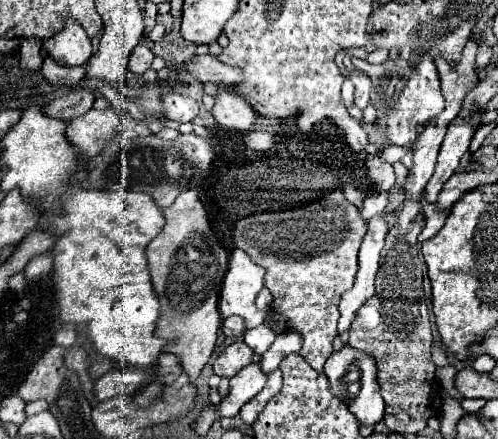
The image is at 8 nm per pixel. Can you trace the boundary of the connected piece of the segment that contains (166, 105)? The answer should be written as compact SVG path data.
M165 94L161 98L163 114L173 122L191 122L199 114L199 104L193 98L181 94Z

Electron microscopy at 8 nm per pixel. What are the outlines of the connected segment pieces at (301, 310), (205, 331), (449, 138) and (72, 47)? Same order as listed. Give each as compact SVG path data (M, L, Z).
M339 186L309 204L277 212L257 212L237 220L233 226L235 246L265 268L265 286L273 294L271 312L281 314L287 328L303 336L299 354L319 374L333 352L339 296L355 282L357 252L365 228L365 220L347 202Z
M195 188L181 192L169 208L163 208L163 216L165 226L145 252L151 284L161 304L155 336L169 342L163 346L163 352L175 354L181 360L183 372L193 382L209 362L217 340L217 330L221 326L217 298L229 262L227 252L217 244L211 232L207 212Z
M473 112L467 118L457 118L449 124L447 134L441 142L441 150L437 156L437 164L435 164L435 172L431 176L431 180L425 186L425 200L427 202L435 202L443 184L455 174L461 156L469 150L469 142L473 138L473 130L477 128L479 122L479 114L481 112Z
M71 18L67 20L65 28L53 38L45 40L43 46L47 54L53 56L53 60L61 66L81 66L91 56L91 40L79 24L71 22Z

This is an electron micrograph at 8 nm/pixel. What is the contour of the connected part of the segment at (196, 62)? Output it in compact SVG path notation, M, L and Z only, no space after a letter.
M207 54L207 56L193 56L183 68L183 72L189 72L197 82L239 82L241 80L241 70L233 66L221 66L221 62Z

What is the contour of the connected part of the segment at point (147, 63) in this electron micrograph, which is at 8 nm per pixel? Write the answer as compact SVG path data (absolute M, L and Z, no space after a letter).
M135 46L131 58L129 58L129 70L133 74L143 74L147 68L151 68L151 62L153 62L153 52L147 48L147 46Z

